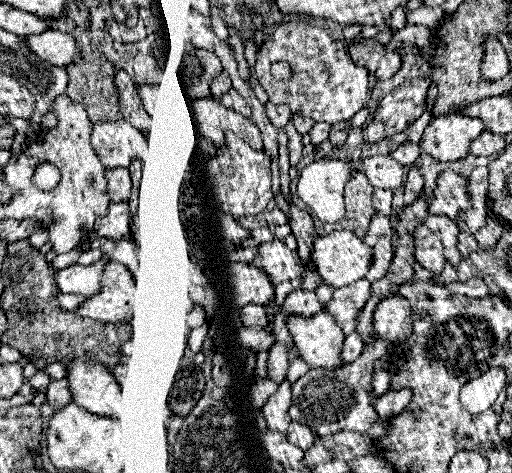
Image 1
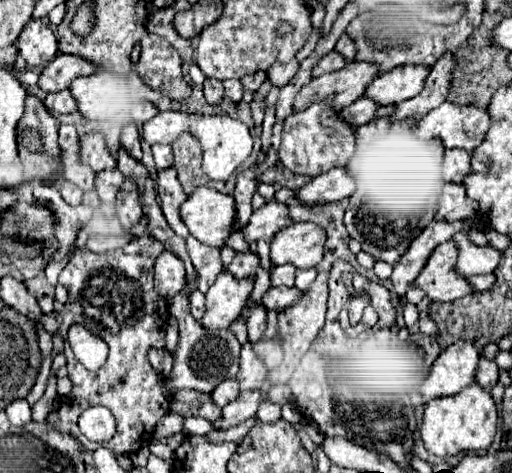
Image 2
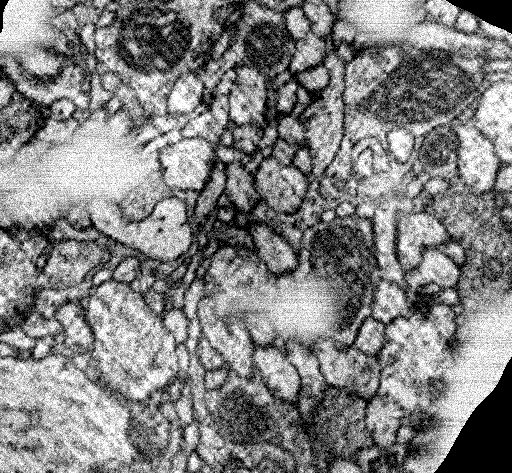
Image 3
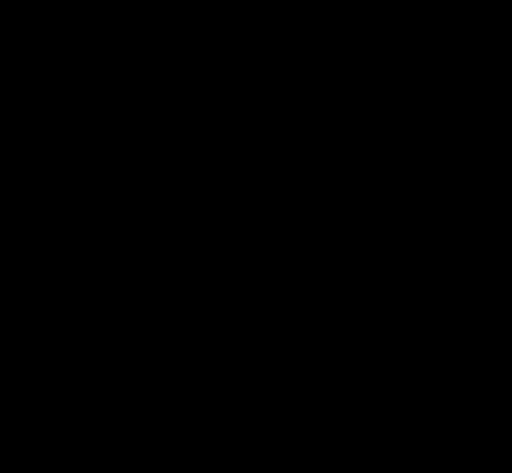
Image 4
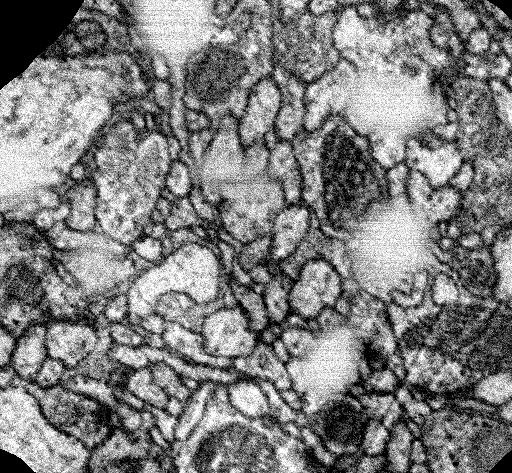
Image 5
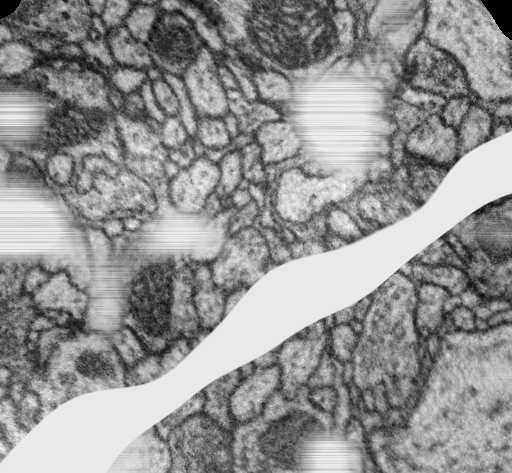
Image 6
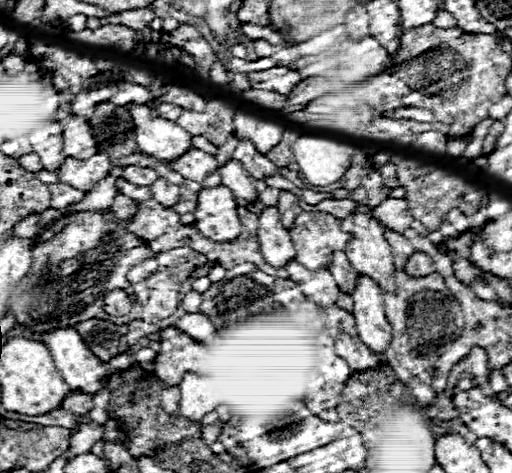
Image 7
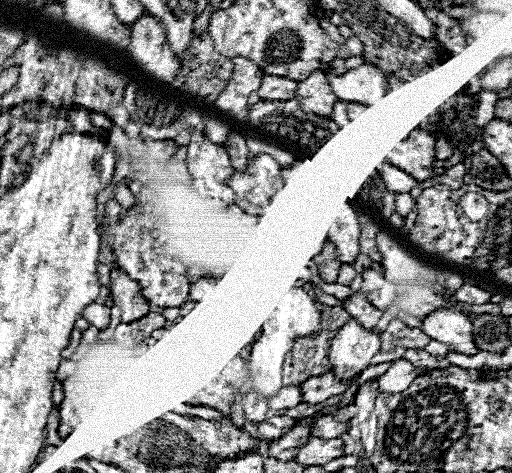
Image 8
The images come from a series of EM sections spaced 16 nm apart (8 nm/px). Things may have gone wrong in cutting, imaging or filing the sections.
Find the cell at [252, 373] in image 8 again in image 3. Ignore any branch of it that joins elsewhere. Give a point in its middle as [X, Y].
[165, 234]

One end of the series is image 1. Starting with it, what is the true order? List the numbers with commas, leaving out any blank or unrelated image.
1, 2, 3, 5, 6, 7, 8

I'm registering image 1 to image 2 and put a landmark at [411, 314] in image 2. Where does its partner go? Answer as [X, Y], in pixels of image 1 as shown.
[195, 339]

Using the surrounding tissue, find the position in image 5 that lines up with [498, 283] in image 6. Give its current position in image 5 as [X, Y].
[18, 237]

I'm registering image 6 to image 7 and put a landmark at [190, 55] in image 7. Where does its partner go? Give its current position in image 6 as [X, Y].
[336, 38]

